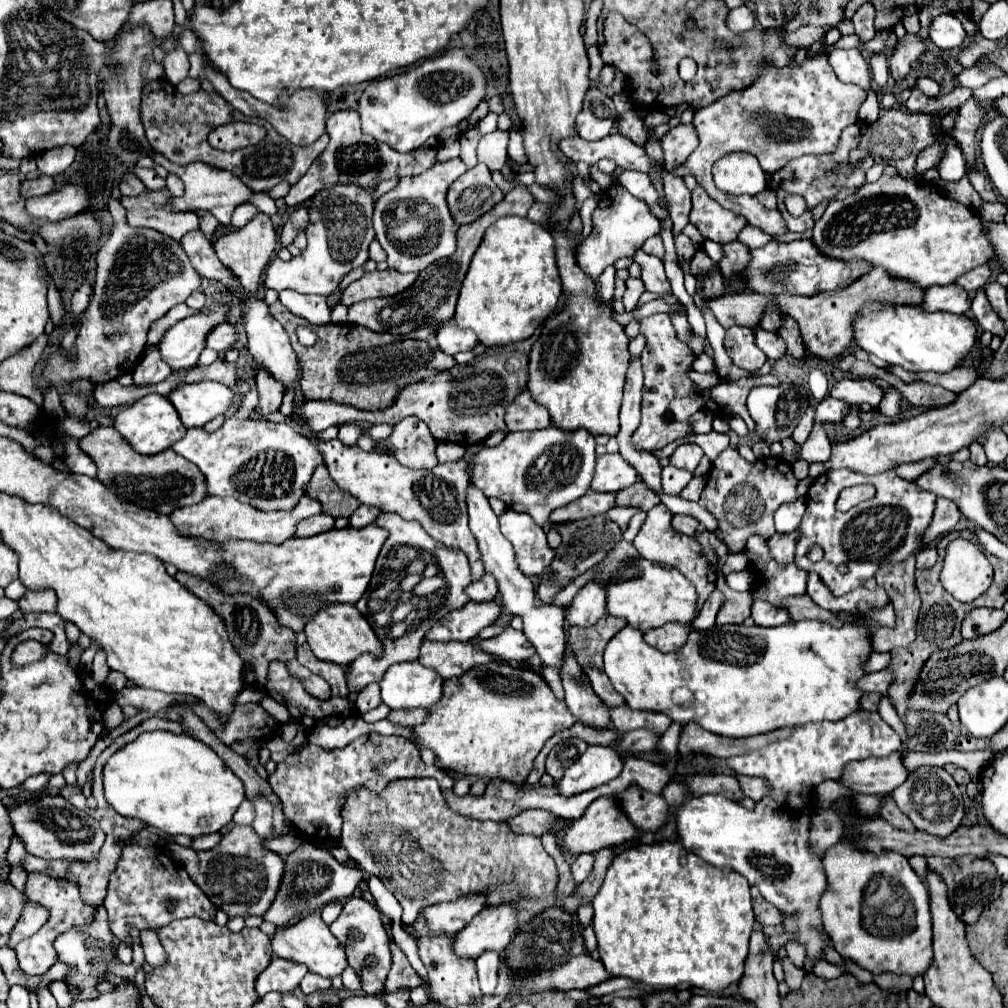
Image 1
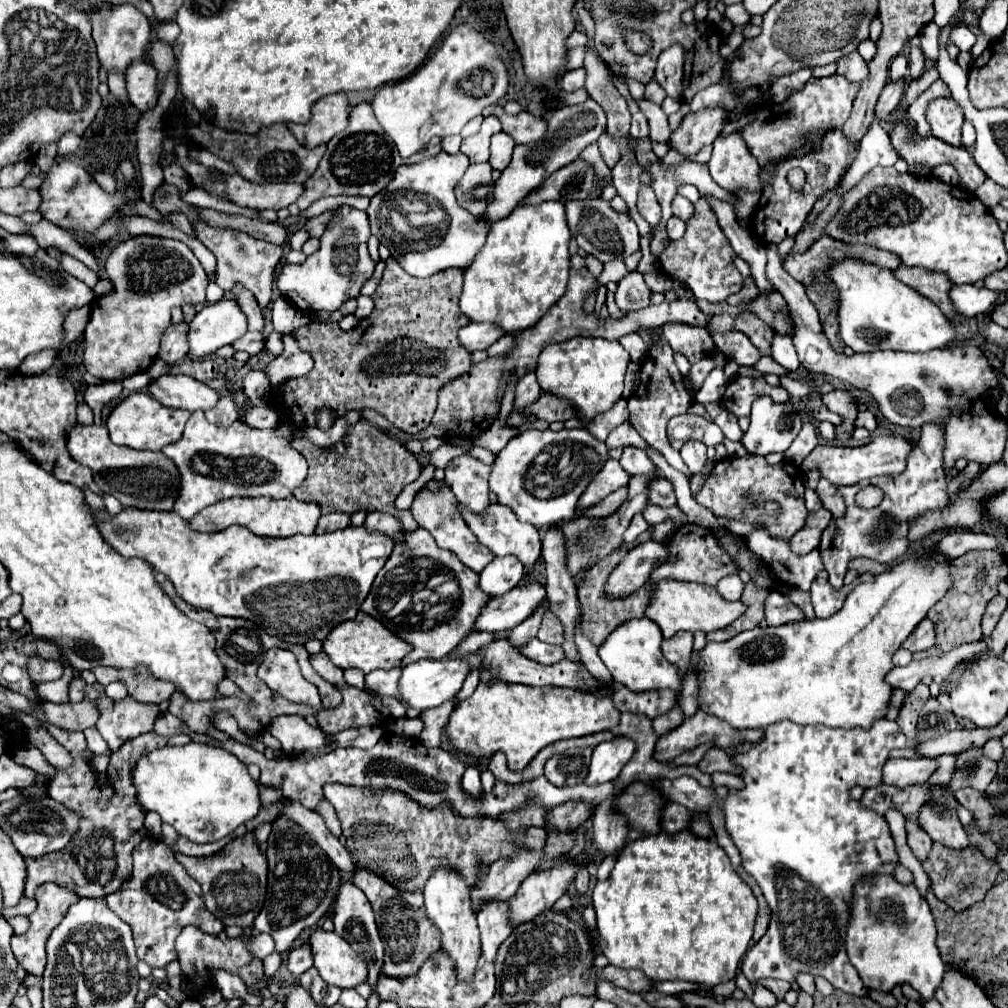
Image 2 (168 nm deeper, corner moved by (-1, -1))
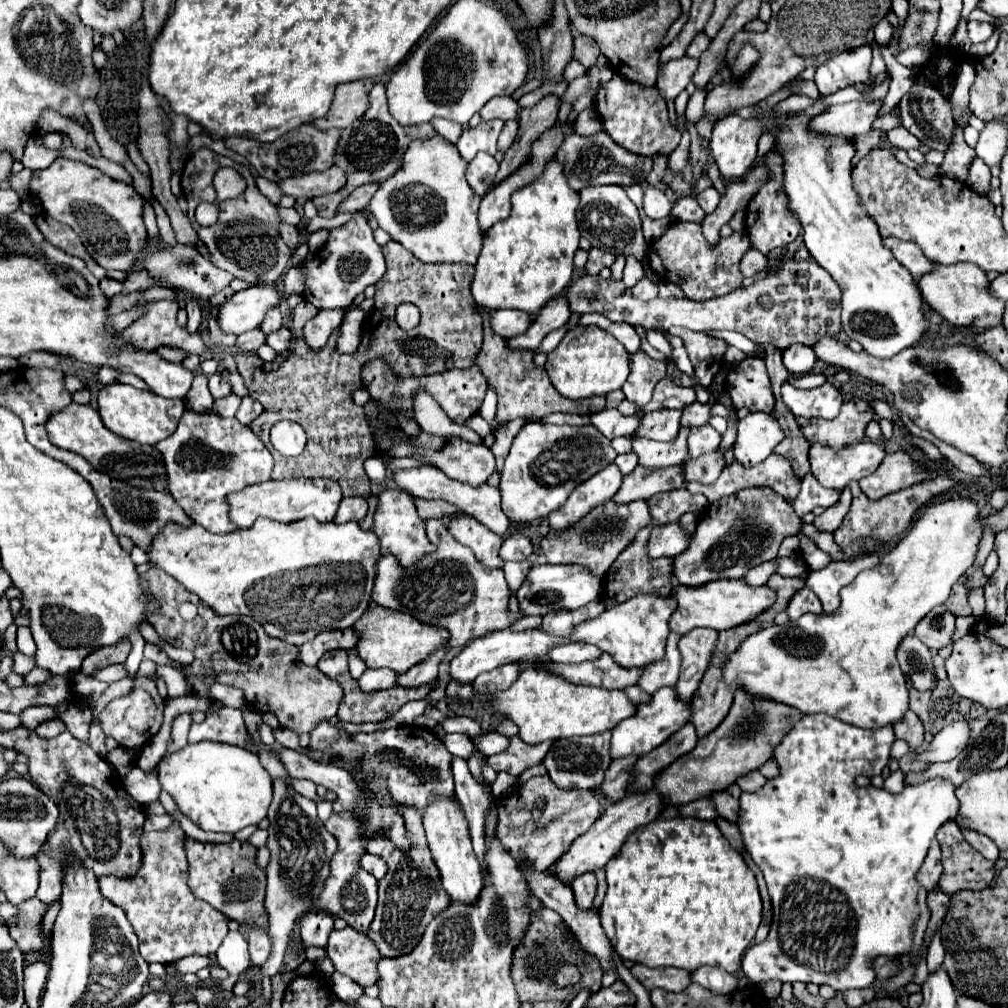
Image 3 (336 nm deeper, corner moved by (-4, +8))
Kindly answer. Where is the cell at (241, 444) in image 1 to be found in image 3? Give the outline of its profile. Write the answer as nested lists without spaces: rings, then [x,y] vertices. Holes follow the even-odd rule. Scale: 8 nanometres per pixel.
[[[185,411],[183,417],[179,419],[177,431],[171,437],[157,443],[155,447],[161,451],[161,455],[165,459],[169,493],[175,497],[175,501],[183,507],[183,511],[195,523],[203,525],[211,533],[231,533],[231,531],[235,531],[237,527],[233,523],[229,523],[229,519],[227,519],[225,497],[233,491],[241,491],[247,485],[269,481],[271,471],[273,471],[273,455],[269,453],[269,449],[263,445],[263,441],[247,425],[241,425],[235,417],[227,419],[227,417],[219,417],[215,413]]]

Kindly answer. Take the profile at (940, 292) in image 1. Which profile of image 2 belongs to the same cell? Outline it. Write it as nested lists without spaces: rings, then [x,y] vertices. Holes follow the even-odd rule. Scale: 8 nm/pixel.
[[[962,284],[962,286],[952,288],[950,298],[960,314],[972,318],[972,316],[982,316],[982,314],[992,312],[1000,302],[1000,292]]]

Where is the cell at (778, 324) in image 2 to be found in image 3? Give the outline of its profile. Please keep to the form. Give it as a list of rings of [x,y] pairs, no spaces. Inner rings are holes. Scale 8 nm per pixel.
[[[787,261],[779,271],[769,273],[765,279],[755,281],[749,287],[735,289],[725,297],[713,297],[709,301],[689,301],[689,299],[651,299],[639,301],[631,297],[631,291],[613,279],[601,279],[597,275],[577,277],[567,299],[571,311],[575,313],[603,313],[611,321],[637,323],[645,329],[671,325],[687,327],[691,331],[713,331],[729,329],[739,331],[755,343],[773,343],[777,349],[787,349],[793,343],[813,345],[817,337],[837,335],[841,331],[841,291],[833,277],[821,269],[815,261]]]

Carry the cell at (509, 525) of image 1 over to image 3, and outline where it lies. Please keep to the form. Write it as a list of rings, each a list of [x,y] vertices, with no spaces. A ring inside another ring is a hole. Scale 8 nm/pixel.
[[[423,465],[423,467],[413,467],[413,469],[403,469],[403,471],[397,471],[393,475],[395,483],[411,493],[413,497],[421,497],[421,499],[443,499],[451,505],[455,505],[457,509],[461,509],[465,515],[471,515],[473,519],[477,519],[481,525],[485,525],[489,531],[497,533],[499,537],[507,537],[511,535],[513,531],[513,523],[505,517],[505,513],[501,511],[501,497],[497,493],[497,487],[491,487],[491,485],[479,485],[479,487],[469,487],[461,481],[453,481],[449,477],[445,477],[445,473],[441,473],[437,467],[431,467],[431,465]]]

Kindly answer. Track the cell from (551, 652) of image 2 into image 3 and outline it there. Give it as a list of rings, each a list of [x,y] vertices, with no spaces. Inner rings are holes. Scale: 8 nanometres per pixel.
[[[577,641],[569,645],[555,645],[553,649],[549,649],[547,655],[551,661],[557,661],[557,663],[583,663],[583,661],[597,659],[601,655],[601,649],[597,649],[595,645]]]

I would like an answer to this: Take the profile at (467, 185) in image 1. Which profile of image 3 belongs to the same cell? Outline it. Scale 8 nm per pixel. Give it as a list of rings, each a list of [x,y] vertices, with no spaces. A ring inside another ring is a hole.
[[[477,153],[465,171],[469,187],[479,197],[483,197],[493,187],[493,177],[495,177],[497,169],[499,169],[499,163],[495,161],[495,157],[491,157],[487,153]]]

